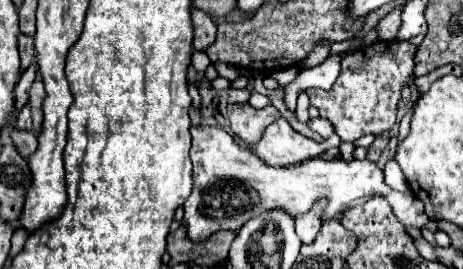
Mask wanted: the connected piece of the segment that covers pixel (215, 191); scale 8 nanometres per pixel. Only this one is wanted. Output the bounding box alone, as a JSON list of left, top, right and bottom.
[184,127,430,243]

